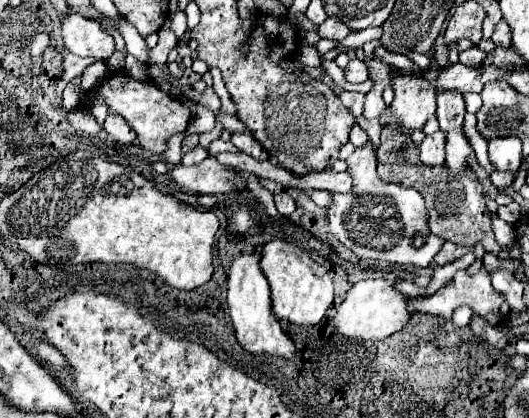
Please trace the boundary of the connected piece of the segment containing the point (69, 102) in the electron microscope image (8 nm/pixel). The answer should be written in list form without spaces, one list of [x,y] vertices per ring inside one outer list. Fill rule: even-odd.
[[[80,75],[74,77],[68,87],[62,93],[62,103],[66,111],[74,111],[76,107],[80,107]]]

